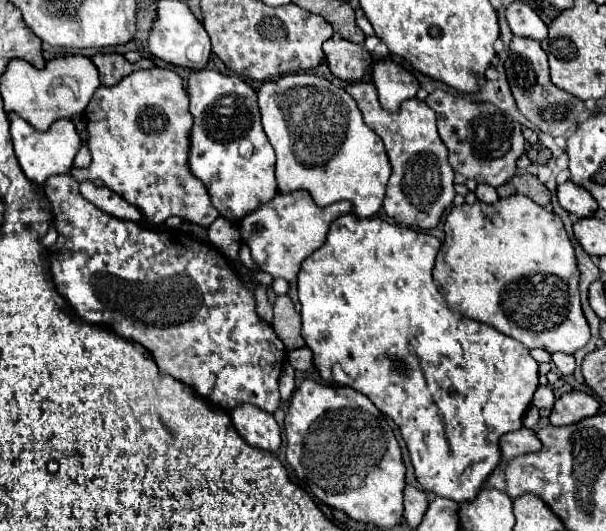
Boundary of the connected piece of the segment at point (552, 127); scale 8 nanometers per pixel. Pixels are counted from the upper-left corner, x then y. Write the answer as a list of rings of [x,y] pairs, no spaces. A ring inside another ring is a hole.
[[[513,36],[509,46],[509,56],[505,62],[507,80],[511,84],[513,98],[517,100],[517,108],[521,114],[541,132],[551,136],[567,136],[579,122],[579,116],[585,112],[585,102],[557,86],[553,86],[549,78],[549,62],[547,54],[541,48],[539,42],[533,42],[531,38],[517,38]]]

